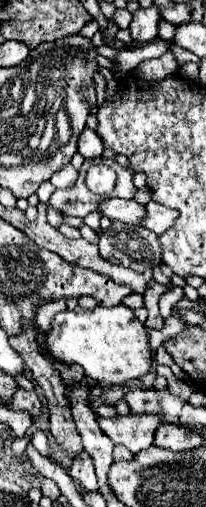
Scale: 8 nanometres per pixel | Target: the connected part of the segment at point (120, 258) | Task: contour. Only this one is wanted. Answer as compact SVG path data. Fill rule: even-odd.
M112 222L112 226L100 236L98 242L98 252L102 258L110 260L110 264L118 264L122 268L130 268L134 272L146 272L152 266L162 262L162 250L158 236L146 228L134 228L134 224L118 224Z

